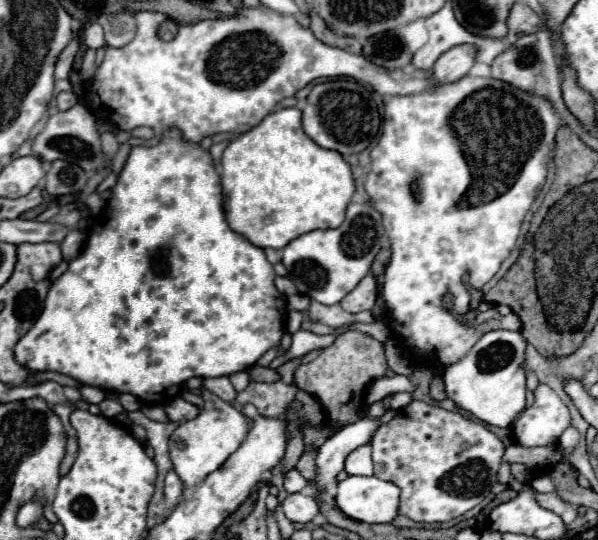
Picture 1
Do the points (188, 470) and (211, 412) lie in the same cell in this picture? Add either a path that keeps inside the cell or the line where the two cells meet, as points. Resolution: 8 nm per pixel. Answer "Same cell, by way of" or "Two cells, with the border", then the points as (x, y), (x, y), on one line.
Same cell, by way of (193, 466)

